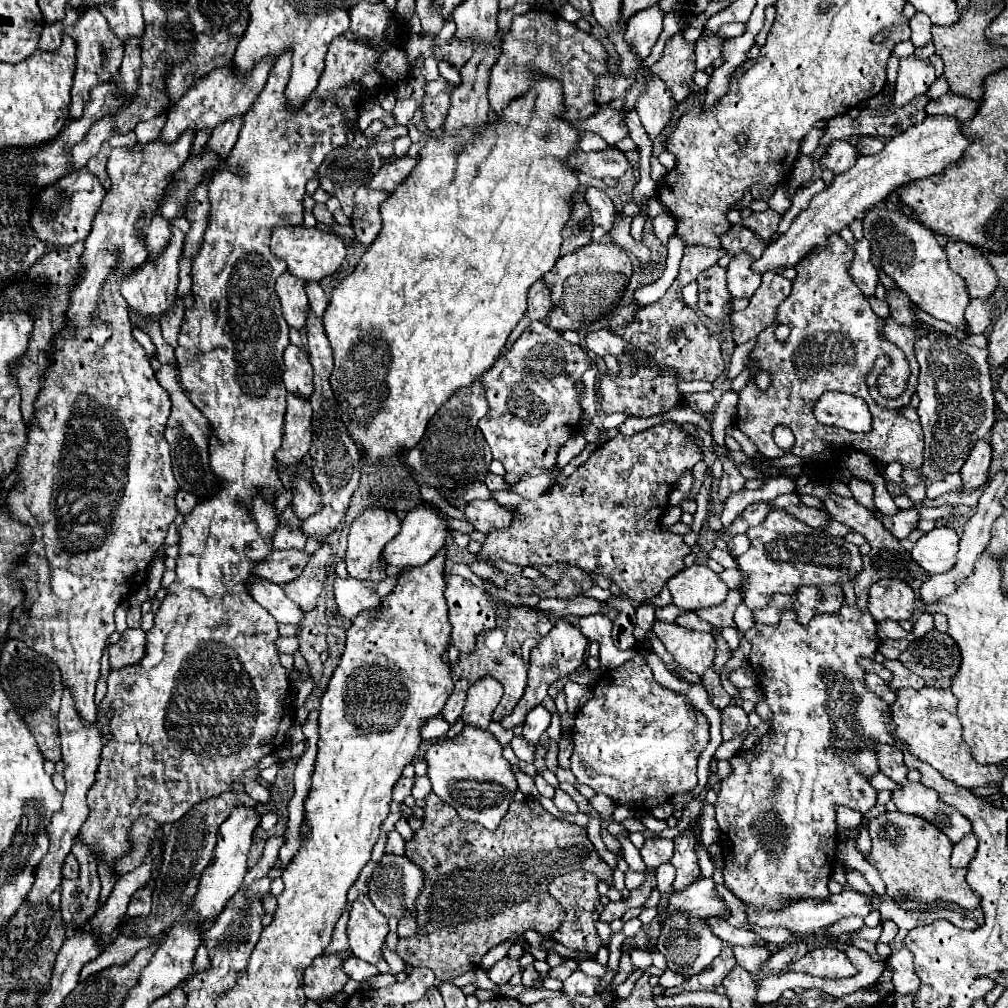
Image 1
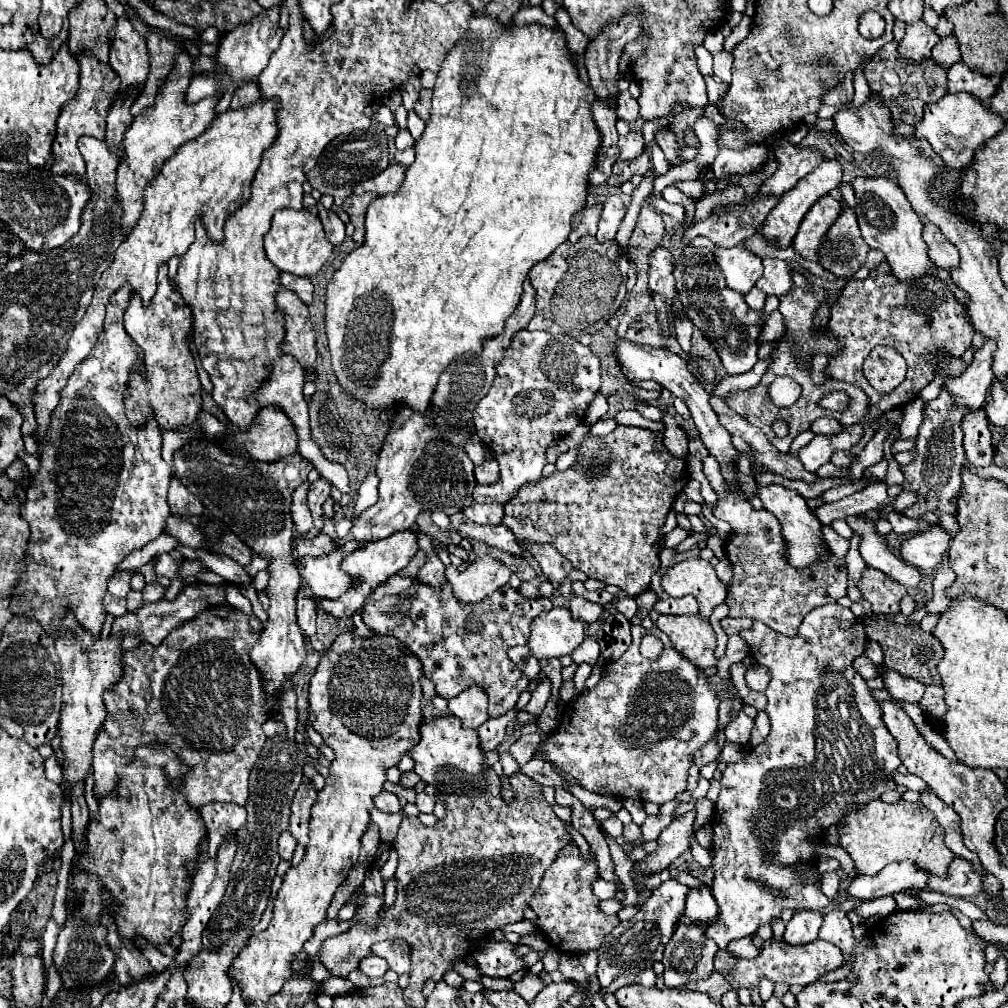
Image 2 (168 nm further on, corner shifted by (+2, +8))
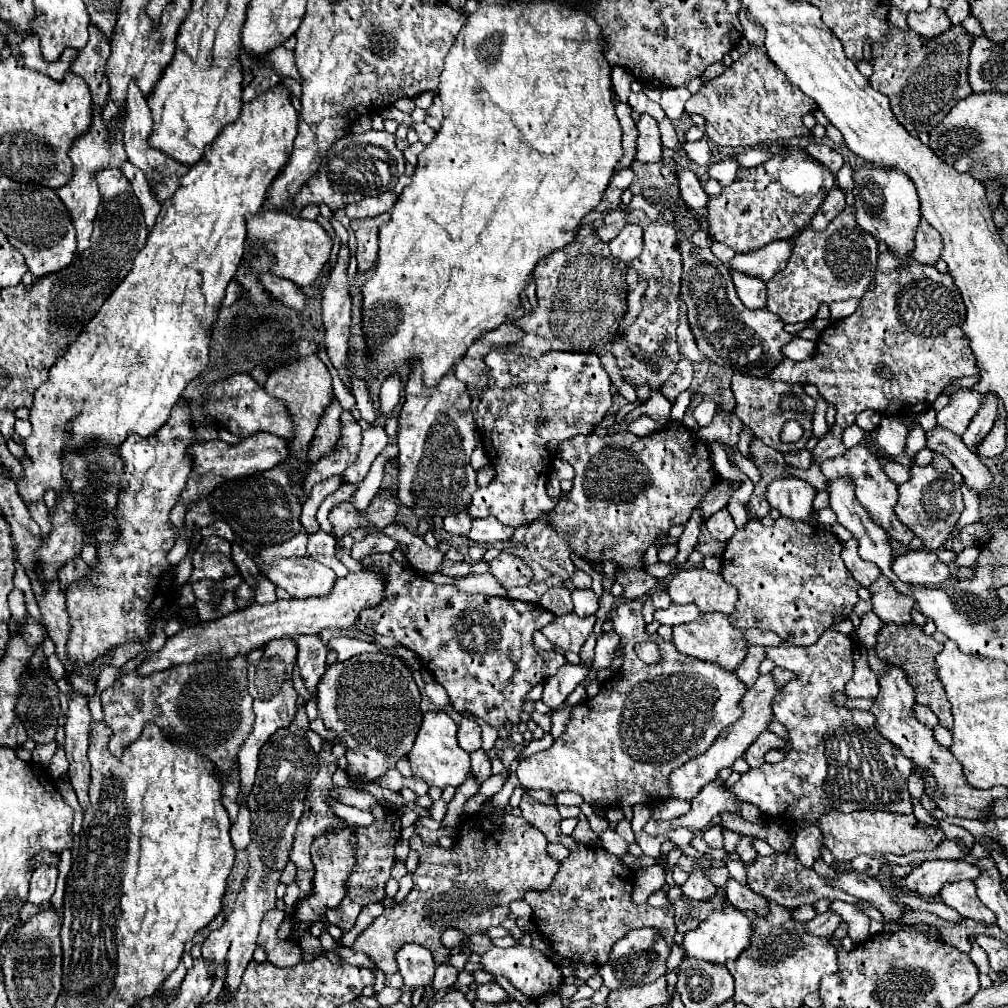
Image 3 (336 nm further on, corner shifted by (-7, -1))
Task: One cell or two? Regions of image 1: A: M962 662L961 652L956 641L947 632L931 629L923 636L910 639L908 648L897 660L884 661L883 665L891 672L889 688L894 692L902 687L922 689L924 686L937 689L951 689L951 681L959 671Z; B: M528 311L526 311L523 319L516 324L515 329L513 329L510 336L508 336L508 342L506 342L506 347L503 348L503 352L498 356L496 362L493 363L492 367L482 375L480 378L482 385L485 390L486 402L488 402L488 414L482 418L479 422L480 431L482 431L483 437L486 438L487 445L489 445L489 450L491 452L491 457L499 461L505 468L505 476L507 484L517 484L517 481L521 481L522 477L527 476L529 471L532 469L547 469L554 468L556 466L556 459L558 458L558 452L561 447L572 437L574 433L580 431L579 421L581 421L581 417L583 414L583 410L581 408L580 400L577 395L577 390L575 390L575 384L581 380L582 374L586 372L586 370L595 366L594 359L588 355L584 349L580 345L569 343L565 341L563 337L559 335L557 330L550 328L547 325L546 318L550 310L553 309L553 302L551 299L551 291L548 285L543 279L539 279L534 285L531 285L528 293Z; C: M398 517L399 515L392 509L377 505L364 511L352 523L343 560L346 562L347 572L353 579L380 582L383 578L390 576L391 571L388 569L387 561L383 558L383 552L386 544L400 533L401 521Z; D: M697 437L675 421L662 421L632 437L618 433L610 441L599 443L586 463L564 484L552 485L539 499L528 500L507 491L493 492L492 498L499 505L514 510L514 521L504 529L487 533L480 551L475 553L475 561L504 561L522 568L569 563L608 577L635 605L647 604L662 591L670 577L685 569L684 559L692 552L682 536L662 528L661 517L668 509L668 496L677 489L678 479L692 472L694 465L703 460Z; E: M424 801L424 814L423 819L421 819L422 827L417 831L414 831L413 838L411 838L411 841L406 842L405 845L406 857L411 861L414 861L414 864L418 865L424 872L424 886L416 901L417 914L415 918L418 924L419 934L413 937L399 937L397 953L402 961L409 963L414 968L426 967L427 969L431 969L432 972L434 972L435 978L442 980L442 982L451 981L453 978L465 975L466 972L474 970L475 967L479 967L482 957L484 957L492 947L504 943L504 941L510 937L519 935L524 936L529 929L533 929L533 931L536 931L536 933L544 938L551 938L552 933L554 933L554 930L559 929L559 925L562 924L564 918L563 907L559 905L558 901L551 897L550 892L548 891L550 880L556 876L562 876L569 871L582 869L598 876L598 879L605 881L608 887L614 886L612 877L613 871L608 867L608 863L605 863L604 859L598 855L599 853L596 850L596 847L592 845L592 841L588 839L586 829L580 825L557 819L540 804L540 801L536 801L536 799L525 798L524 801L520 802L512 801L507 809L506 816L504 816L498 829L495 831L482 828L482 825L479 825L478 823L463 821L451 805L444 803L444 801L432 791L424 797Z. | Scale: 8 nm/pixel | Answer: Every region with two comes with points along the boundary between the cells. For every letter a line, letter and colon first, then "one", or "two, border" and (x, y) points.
A: two, border (897, 660), (915, 672), (926, 685)
B: two, border (545, 320), (533, 319), (511, 344), (506, 347)
C: one
D: one
E: one

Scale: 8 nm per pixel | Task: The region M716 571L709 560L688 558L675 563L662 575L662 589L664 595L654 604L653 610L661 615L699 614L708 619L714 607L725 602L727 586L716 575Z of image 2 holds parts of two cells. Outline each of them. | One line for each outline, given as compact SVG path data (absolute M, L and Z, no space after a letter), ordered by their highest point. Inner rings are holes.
M688 558L675 563L662 575L664 595L672 598L692 595L699 606L699 615L708 619L714 607L725 602L727 586L716 575L709 560Z
M663 595L654 604L653 610L658 611L661 615L699 614L698 602L692 595L685 595L685 597L680 598Z

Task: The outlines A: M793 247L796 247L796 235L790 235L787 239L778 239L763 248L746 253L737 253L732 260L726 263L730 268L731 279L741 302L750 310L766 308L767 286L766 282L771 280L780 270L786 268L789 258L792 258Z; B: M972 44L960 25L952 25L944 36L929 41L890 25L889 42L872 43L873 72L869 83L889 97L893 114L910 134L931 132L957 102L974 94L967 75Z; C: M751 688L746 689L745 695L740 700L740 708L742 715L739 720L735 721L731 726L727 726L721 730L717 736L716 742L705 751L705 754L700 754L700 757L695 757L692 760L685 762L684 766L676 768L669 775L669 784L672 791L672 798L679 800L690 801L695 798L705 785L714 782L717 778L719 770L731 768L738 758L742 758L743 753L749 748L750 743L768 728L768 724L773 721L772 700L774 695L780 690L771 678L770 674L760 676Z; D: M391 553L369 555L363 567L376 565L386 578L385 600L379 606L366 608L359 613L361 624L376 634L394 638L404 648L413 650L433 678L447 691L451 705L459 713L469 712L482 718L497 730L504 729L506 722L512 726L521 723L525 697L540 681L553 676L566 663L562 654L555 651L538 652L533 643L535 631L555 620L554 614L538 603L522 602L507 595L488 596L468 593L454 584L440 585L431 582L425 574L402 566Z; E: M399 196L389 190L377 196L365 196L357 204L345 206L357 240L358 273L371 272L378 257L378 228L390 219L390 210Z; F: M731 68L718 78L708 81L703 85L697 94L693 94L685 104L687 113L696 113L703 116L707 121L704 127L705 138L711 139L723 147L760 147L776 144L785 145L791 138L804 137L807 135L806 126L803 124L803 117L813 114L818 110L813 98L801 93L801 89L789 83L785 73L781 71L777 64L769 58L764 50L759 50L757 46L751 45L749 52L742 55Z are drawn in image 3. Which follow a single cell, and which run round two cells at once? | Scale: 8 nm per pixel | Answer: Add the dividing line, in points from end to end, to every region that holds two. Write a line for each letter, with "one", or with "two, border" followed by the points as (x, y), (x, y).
A: two, border (730, 269), (739, 269), (745, 273), (756, 275), (765, 282)
B: one
C: one
D: one
E: two, border (389, 213), (384, 212), (351, 219)
F: one

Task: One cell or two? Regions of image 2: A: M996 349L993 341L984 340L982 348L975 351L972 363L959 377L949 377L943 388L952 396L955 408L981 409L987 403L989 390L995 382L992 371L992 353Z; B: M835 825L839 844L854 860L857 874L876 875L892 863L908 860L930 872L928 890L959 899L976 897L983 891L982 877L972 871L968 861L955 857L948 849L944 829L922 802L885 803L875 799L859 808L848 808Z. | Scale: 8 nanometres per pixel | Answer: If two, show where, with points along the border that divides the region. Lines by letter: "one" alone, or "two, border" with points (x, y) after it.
A: one
B: two, border (954, 856), (947, 865), (944, 877), (932, 877)

